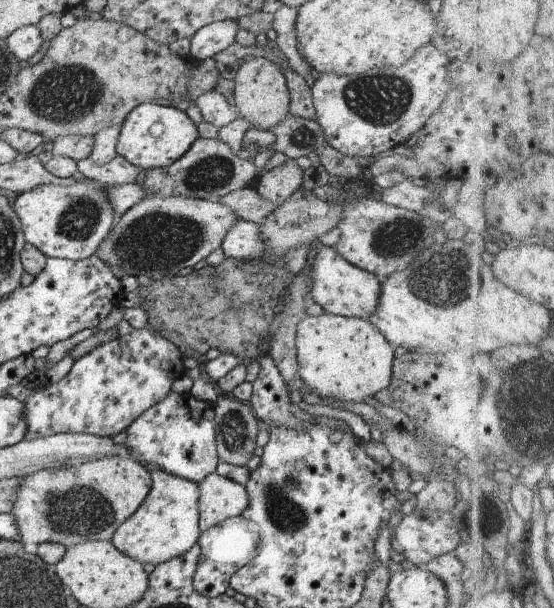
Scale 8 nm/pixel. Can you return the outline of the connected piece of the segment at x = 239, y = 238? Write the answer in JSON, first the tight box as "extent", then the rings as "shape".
{"extent":[221,220,264,261],"shape":[[[244,220],[238,221],[224,237],[221,247],[226,258],[254,261],[264,249],[264,241],[260,237],[260,225]]]}

